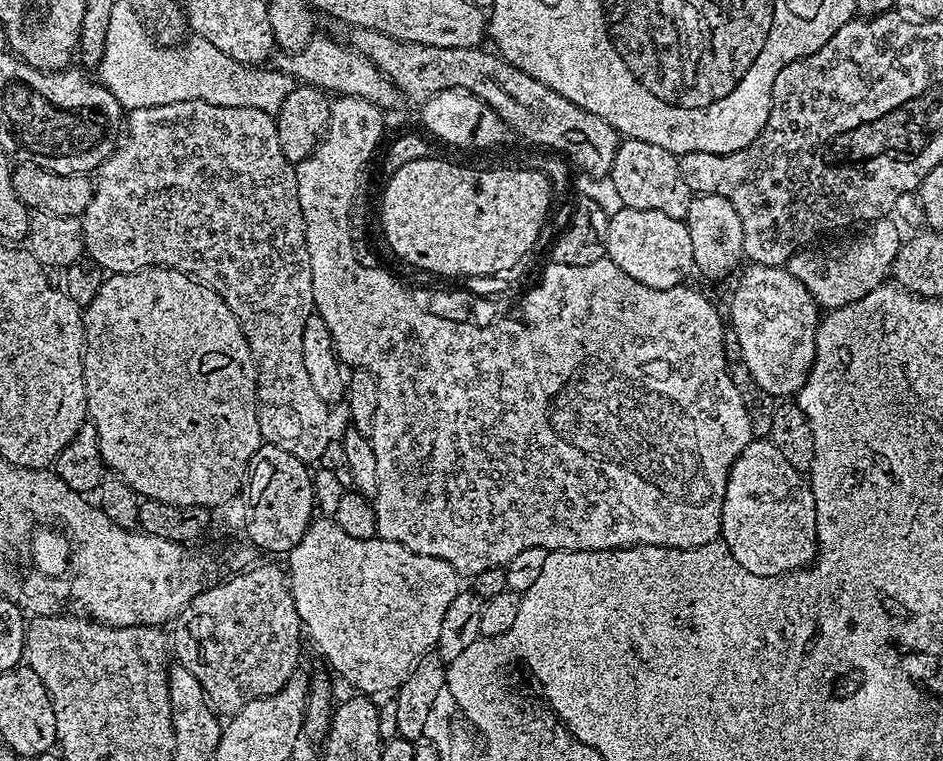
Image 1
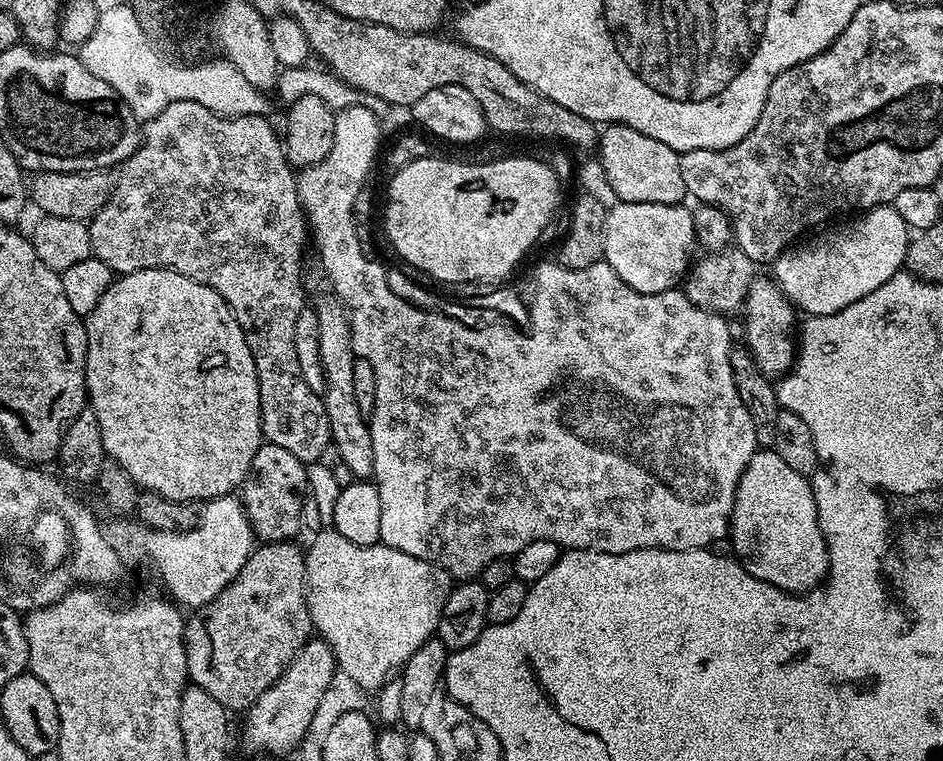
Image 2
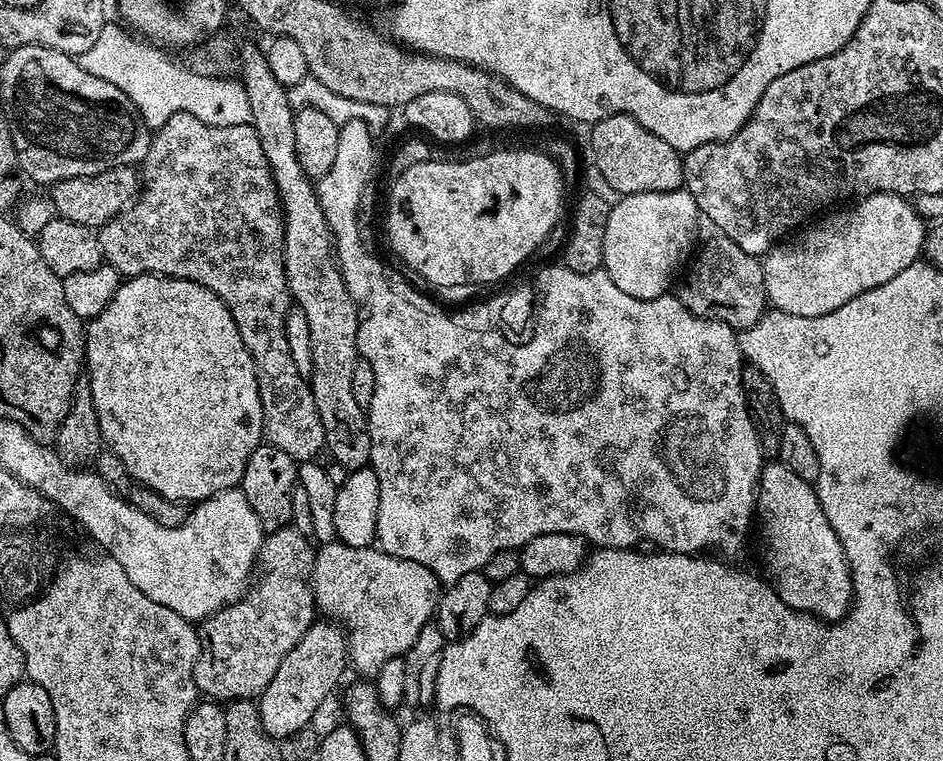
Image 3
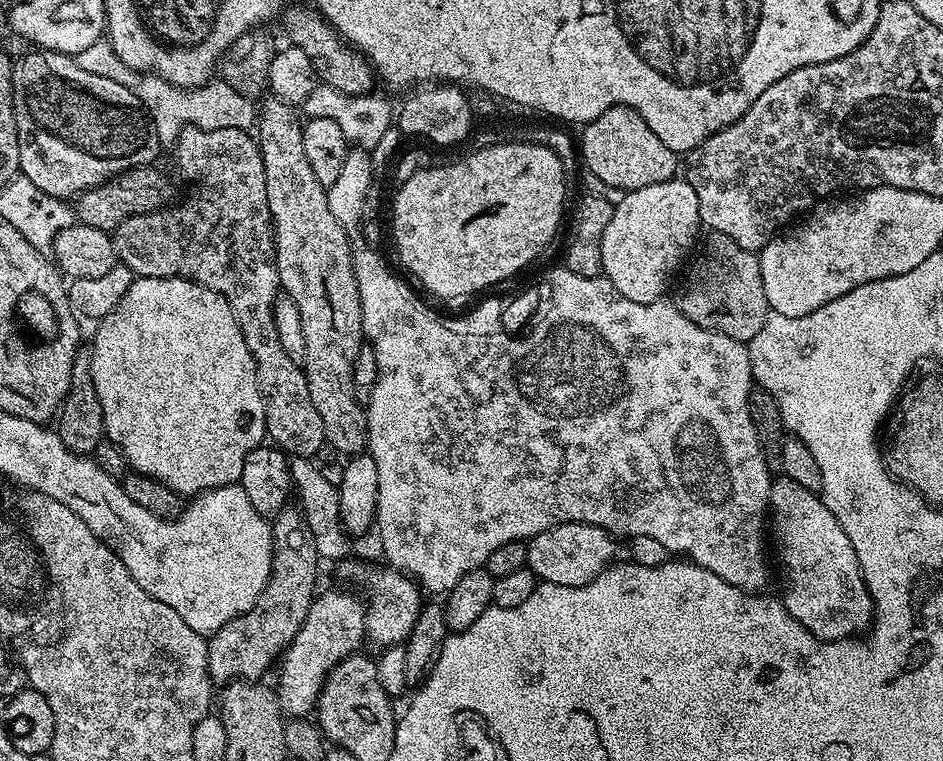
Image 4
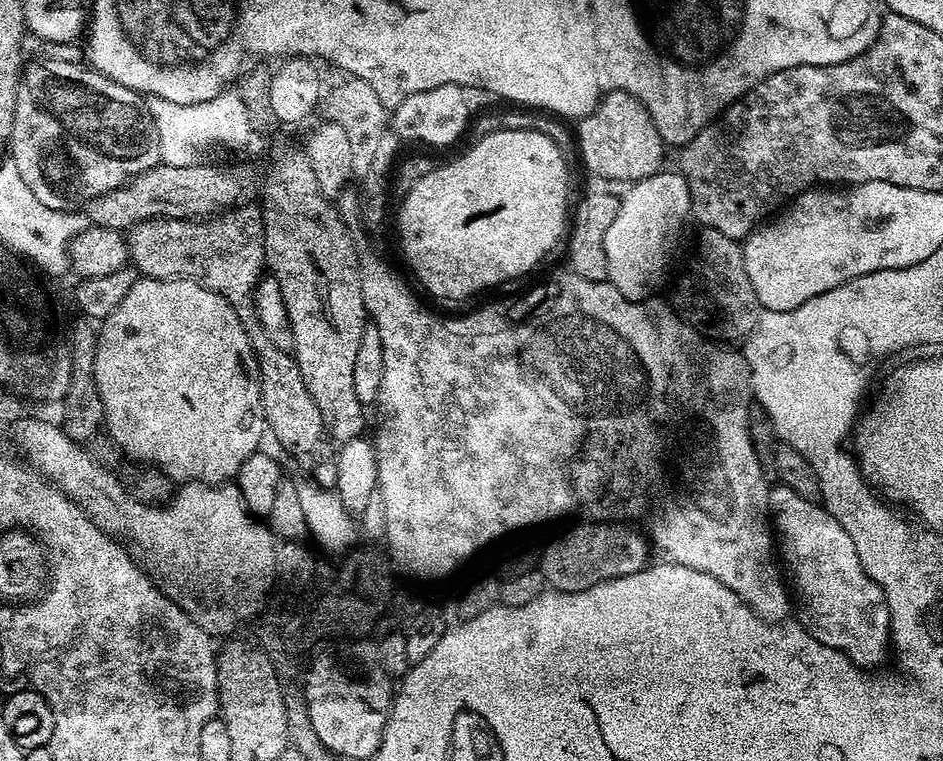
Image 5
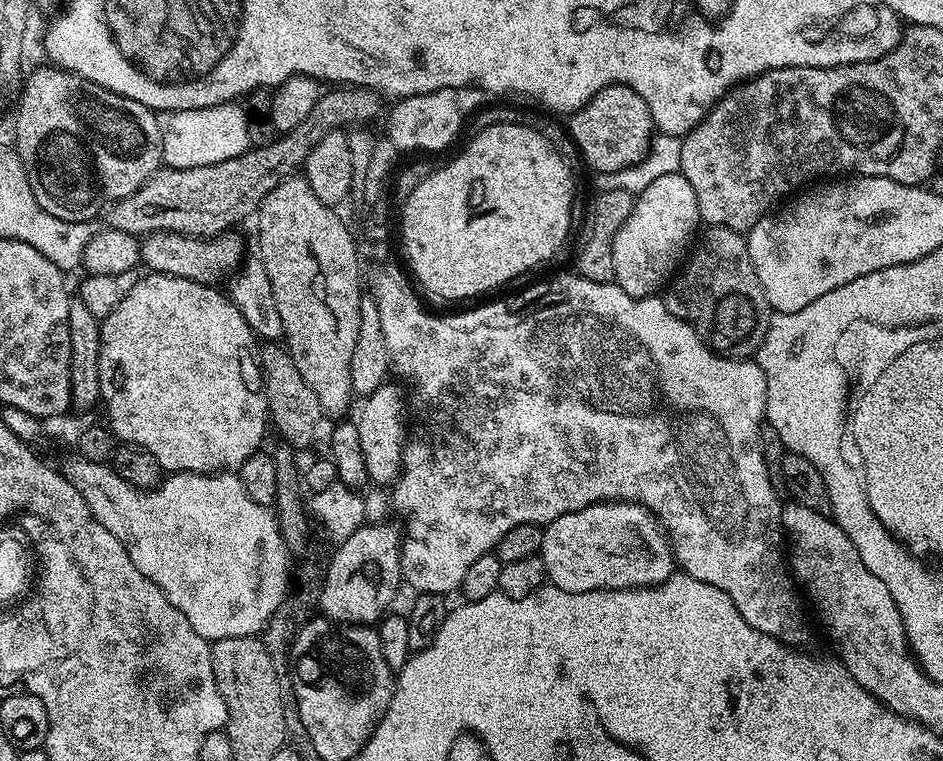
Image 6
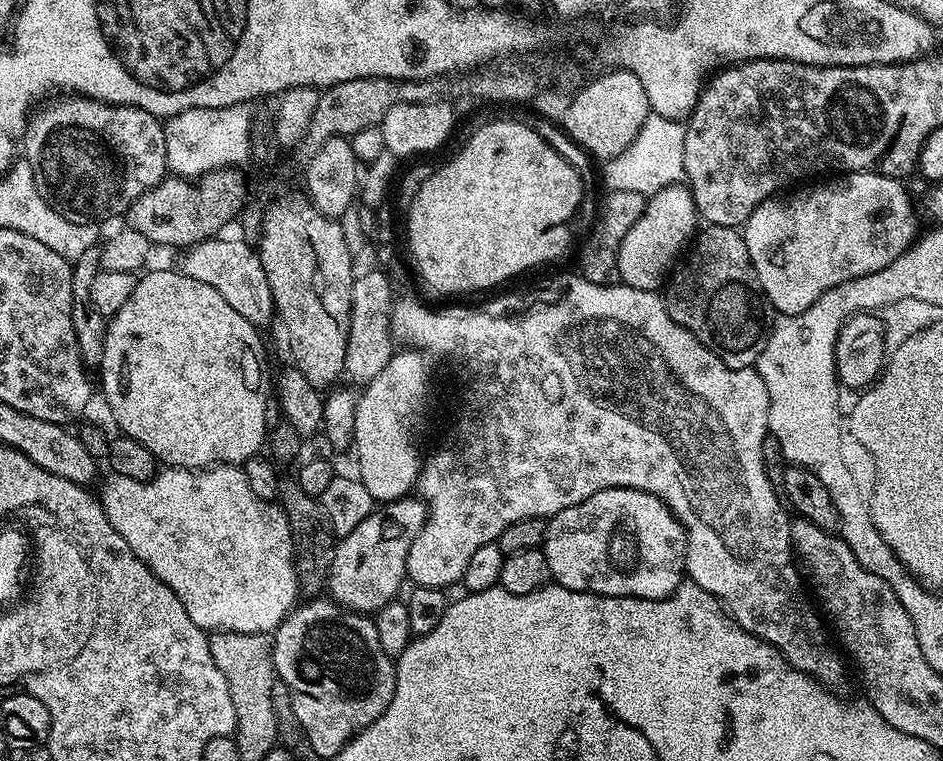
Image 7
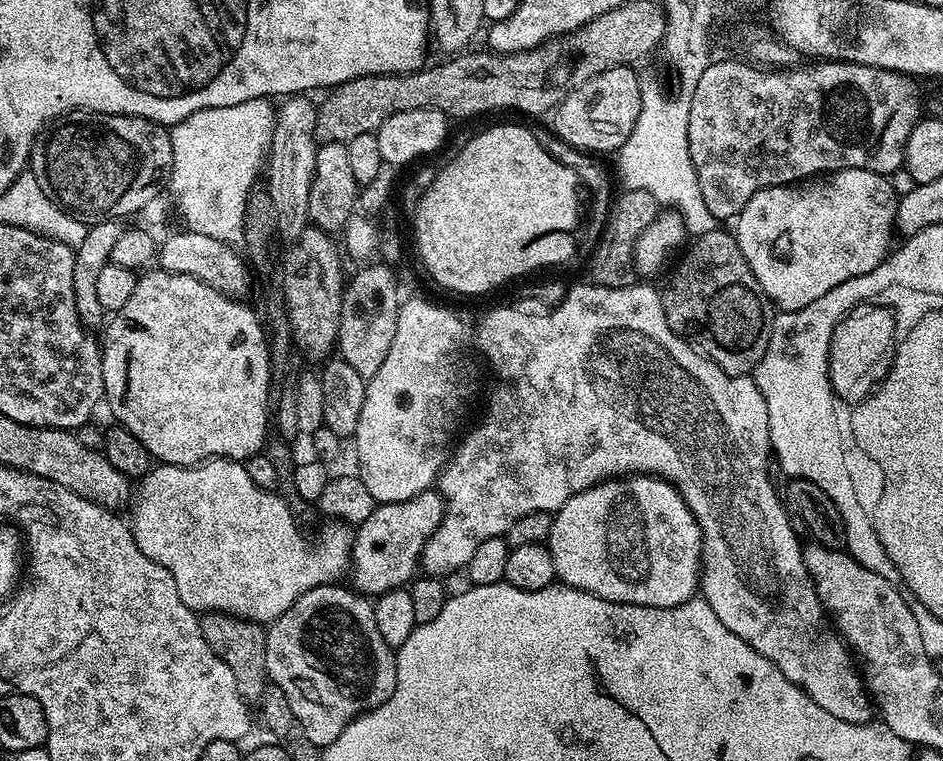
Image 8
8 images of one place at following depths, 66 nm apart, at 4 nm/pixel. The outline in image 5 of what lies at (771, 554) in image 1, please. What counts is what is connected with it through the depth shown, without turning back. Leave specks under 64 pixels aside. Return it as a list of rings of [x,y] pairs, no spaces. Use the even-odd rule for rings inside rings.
[[[777,483],[770,492],[770,516],[782,545],[783,563],[786,568],[788,563],[788,568],[792,571],[790,588],[794,593],[794,604],[798,612],[800,608],[799,623],[804,631],[809,632],[818,642],[822,642],[822,646],[845,652],[858,668],[873,670],[872,668],[878,667],[887,656],[889,659],[892,615],[886,602],[886,594],[882,594],[878,582],[874,582],[867,568],[862,566],[850,534],[846,534],[839,520],[834,519],[827,508],[817,501],[802,498],[802,494],[796,494],[781,483]]]

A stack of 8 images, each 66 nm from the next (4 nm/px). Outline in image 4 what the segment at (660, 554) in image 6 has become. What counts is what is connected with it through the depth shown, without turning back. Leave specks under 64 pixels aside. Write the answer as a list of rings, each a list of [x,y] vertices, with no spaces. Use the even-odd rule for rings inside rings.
[[[559,524],[527,541],[528,569],[537,581],[558,586],[582,586],[617,559],[612,533],[604,532],[592,524]]]

